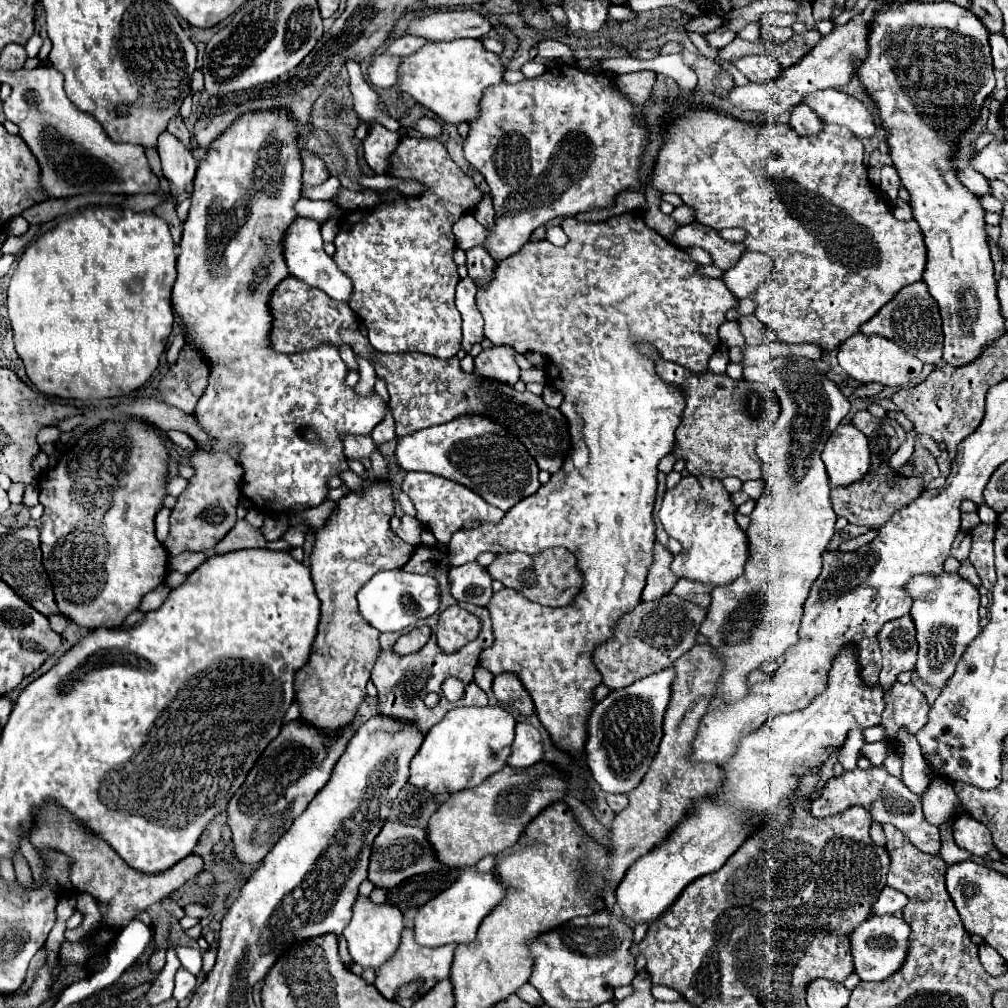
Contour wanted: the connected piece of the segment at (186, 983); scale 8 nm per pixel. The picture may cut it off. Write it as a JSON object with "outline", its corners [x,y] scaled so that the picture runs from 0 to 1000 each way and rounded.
{"outline":[[[181,958],[177,960],[177,964],[175,964],[175,980],[173,980],[173,990],[175,992],[183,992],[190,982],[194,980],[194,970],[187,964],[187,962],[183,962]]]}

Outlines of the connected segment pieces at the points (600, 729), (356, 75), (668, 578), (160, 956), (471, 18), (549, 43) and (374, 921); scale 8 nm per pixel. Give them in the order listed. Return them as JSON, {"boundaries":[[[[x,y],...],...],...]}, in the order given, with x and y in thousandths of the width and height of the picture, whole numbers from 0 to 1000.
{"boundaries":[[[[661,663],[653,669],[631,675],[621,683],[609,685],[589,700],[583,712],[581,756],[599,786],[623,788],[637,776],[657,734],[657,714],[665,696],[667,675],[669,663]]],[[[345,60],[343,67],[347,73],[347,89],[349,89],[349,97],[351,97],[351,109],[355,111],[355,115],[361,121],[375,121],[375,123],[381,123],[385,129],[393,131],[397,127],[397,121],[387,117],[383,107],[379,107],[375,93],[359,77],[357,63],[353,60]]],[[[651,538],[649,560],[645,562],[641,581],[637,585],[637,595],[651,595],[667,585],[667,581],[671,579],[671,571],[665,565],[667,556],[669,556],[669,552]]],[[[157,942],[157,944],[155,944],[155,948],[153,948],[153,950],[149,950],[147,960],[149,960],[149,964],[151,964],[151,966],[157,966],[157,964],[163,960],[163,956],[165,956],[165,942]]],[[[444,10],[409,20],[405,34],[421,36],[429,42],[446,42],[454,38],[478,38],[486,30],[484,18],[472,10]]],[[[536,40],[532,44],[532,48],[538,58],[546,58],[546,60],[554,60],[554,62],[569,58],[569,50],[558,42],[552,42],[552,40]]],[[[355,889],[349,901],[349,911],[345,919],[341,921],[339,929],[345,935],[347,948],[353,956],[359,960],[375,960],[381,956],[395,940],[397,937],[397,925],[399,925],[399,905],[387,897],[371,897],[365,889]]]]}

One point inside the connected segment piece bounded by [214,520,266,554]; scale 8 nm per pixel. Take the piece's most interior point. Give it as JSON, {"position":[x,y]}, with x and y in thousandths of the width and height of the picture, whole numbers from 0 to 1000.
{"position":[241,531]}

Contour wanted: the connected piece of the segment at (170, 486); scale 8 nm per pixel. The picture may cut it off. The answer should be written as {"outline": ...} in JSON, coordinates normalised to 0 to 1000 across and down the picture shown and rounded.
{"outline":[[[169,473],[165,484],[167,490],[173,493],[178,492],[186,483],[187,476],[181,473]]]}

